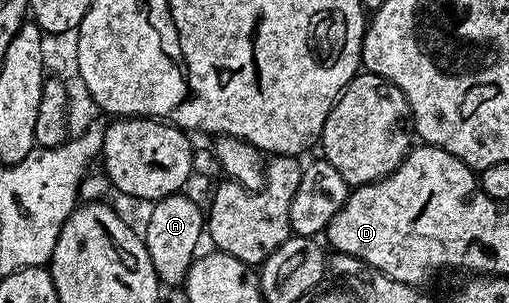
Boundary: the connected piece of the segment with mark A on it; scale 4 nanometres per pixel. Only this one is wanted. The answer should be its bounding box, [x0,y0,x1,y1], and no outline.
[143,193,205,286]

